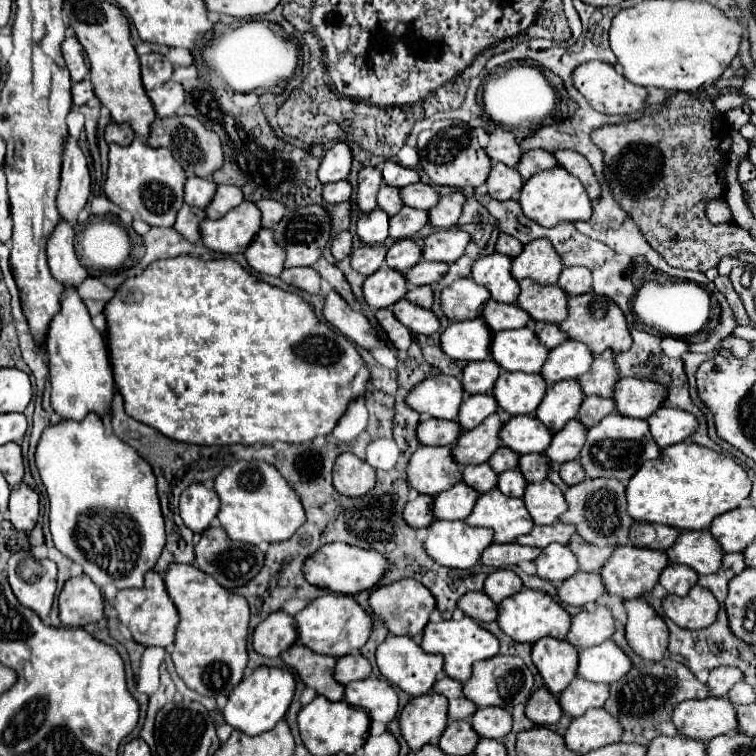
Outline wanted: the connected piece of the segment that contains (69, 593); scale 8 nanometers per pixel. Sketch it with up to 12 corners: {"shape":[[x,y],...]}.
{"shape":[[85,574],[57,600],[63,626],[103,618],[103,594]]}

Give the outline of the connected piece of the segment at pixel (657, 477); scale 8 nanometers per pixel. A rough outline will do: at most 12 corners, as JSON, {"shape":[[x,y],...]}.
{"shape":[[695,442],[627,484],[637,522],[707,530],[751,492],[747,472]]}

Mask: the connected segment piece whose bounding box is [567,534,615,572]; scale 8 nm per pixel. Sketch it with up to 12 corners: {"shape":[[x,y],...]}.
{"shape":[[571,536],[567,546],[581,572],[597,572],[615,550],[585,544]]}

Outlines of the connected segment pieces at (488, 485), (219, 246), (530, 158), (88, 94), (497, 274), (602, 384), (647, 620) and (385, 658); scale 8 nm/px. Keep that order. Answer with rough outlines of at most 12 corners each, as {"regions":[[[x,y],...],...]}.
{"regions":[[[487,464],[465,466],[463,482],[479,494],[497,486],[497,474]],[[243,202],[199,228],[205,248],[237,254],[261,228],[261,212]],[[529,150],[521,156],[517,172],[523,180],[555,168],[553,154]],[[89,80],[73,84],[71,98],[75,106],[87,104],[93,94]],[[481,256],[471,278],[497,302],[513,304],[519,284],[511,258]],[[613,352],[595,356],[577,378],[585,396],[613,394]],[[641,598],[625,602],[627,644],[661,662],[669,630]],[[387,636],[379,672],[409,696],[431,692],[443,672],[437,654],[409,636]]]}

